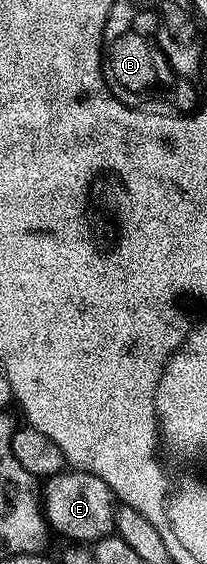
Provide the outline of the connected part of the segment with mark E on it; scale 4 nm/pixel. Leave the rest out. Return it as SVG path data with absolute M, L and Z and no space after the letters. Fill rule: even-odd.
M63 469L49 476L40 491L42 514L51 532L59 531L63 540L93 545L114 529L114 492L90 471Z

